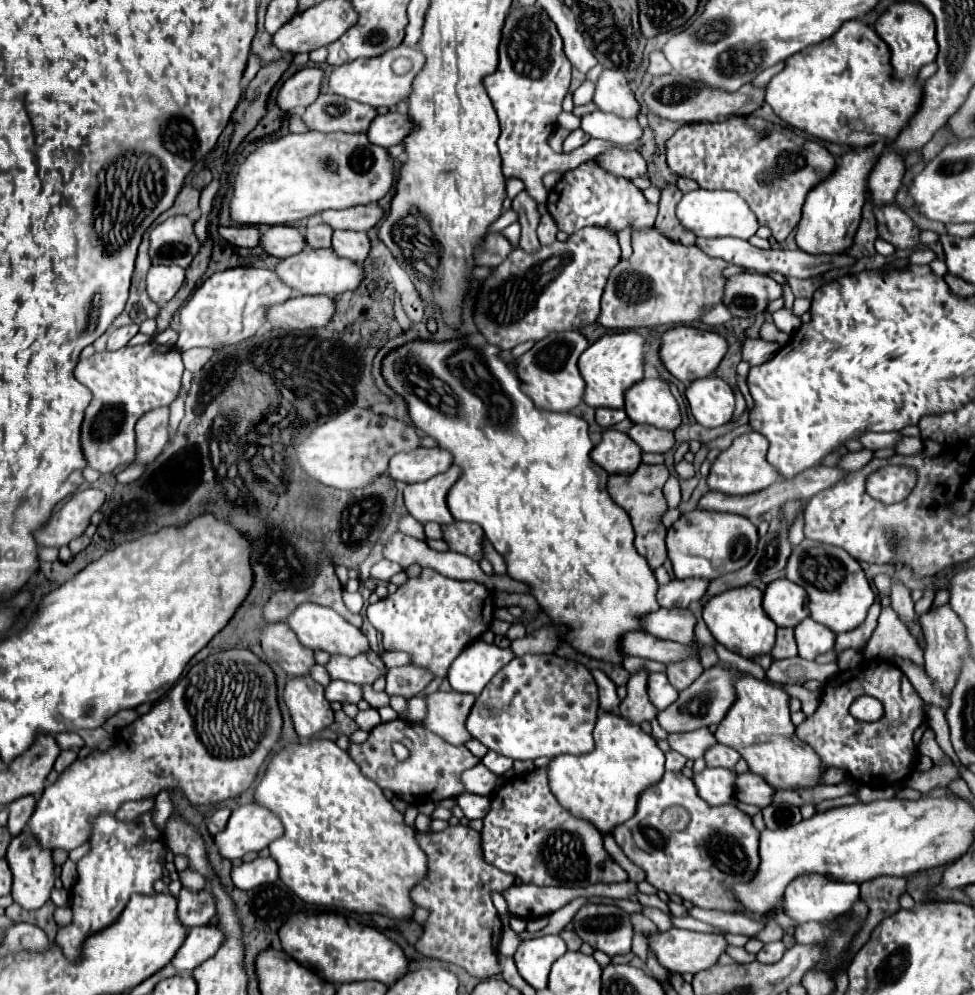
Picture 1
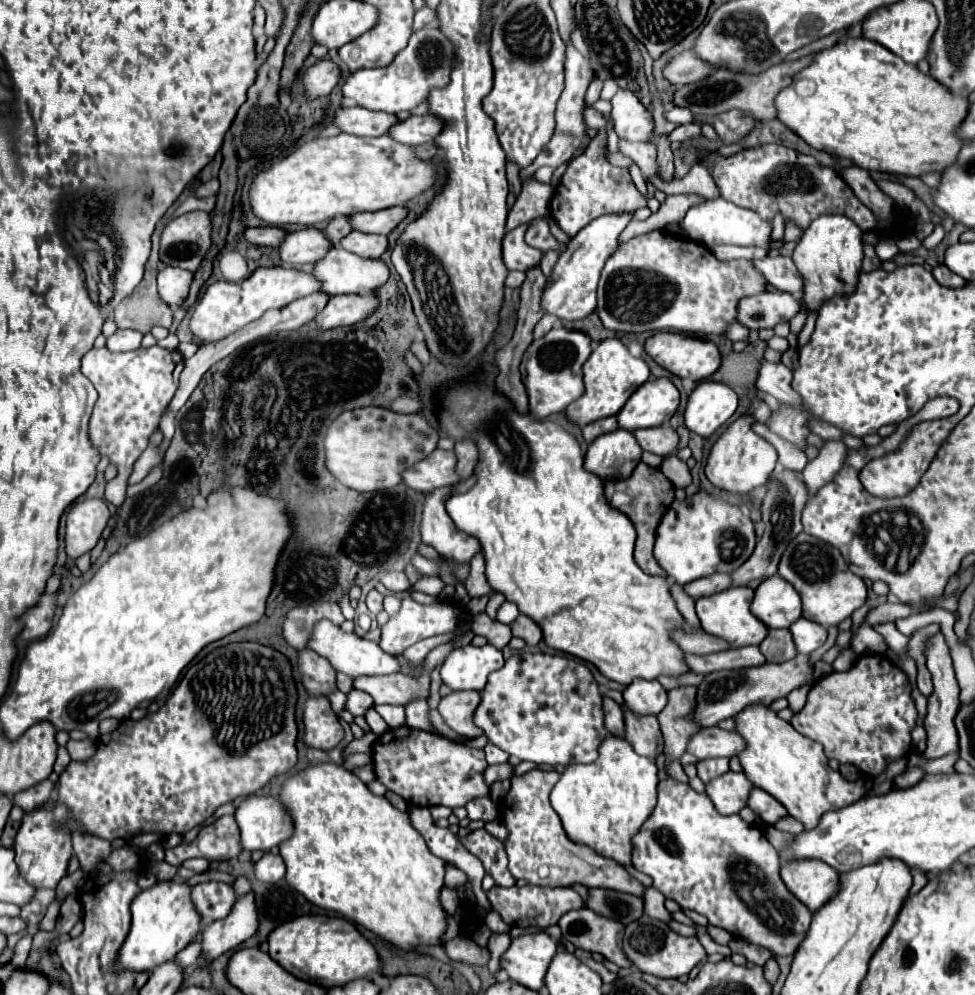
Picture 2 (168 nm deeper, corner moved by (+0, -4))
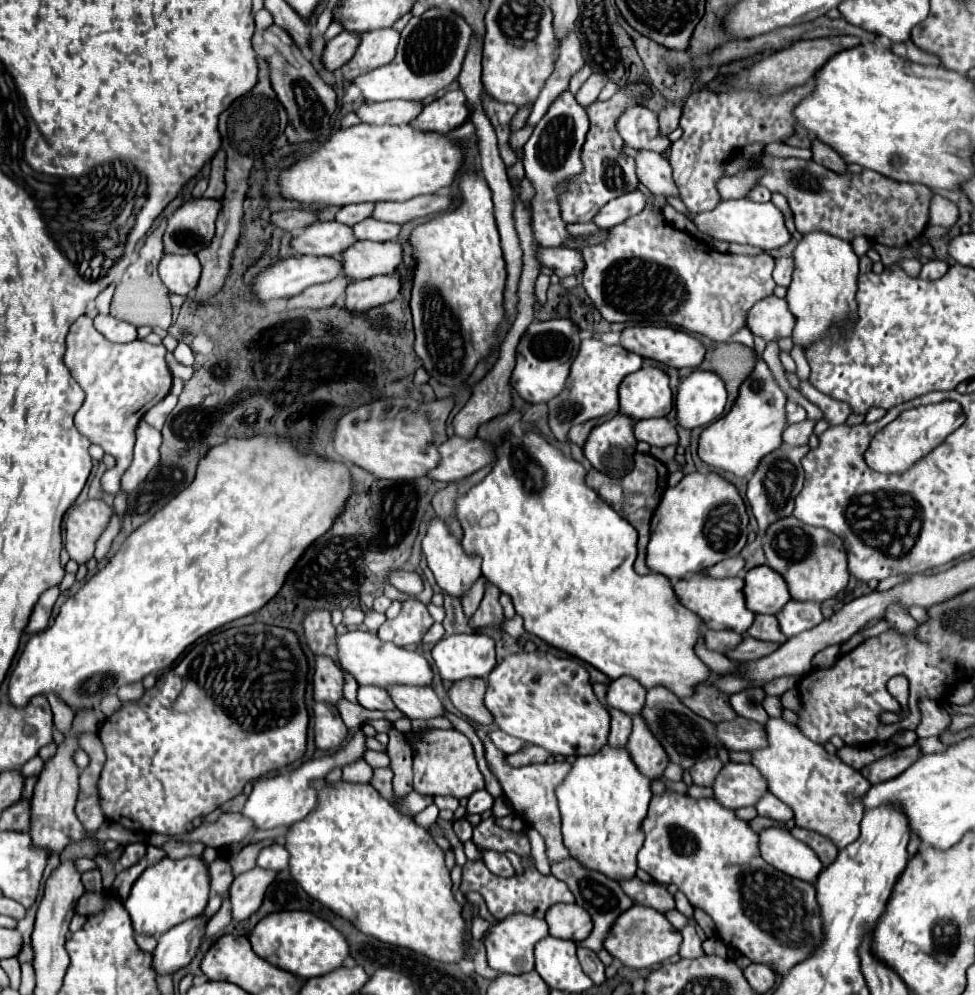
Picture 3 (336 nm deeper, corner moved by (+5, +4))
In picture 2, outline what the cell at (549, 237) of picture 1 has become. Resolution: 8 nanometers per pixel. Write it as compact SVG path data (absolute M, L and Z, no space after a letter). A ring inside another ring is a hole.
M550 249L550 251L544 251L542 255L542 263L540 263L540 269L544 271L544 275L548 277L548 273L552 273L552 267L554 267L554 261L558 259L558 251L556 249Z

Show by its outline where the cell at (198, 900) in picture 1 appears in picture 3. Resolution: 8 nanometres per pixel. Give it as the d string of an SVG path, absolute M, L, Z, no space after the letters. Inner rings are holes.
M225 857L215 859L209 865L209 875L211 875L211 889L215 893L225 895L225 891L229 889L229 885L233 883L233 873L231 873L231 865Z

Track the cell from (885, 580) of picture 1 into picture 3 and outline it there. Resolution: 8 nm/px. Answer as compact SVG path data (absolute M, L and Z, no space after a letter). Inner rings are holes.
M831 645L831 647L825 647L823 651L819 651L815 657L813 657L813 661L811 661L811 665L813 665L813 669L825 669L825 667L831 667L837 659L839 659L839 645Z

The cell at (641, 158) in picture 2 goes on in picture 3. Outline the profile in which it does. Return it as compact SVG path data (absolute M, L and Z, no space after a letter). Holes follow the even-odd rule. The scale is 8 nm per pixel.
M639 151L635 157L639 181L653 193L661 197L679 197L677 185L673 181L673 171L669 161L653 151Z

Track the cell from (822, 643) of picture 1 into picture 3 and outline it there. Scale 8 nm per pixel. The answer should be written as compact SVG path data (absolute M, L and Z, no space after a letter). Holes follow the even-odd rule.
M789 599L781 613L775 615L781 627L781 633L785 637L793 637L805 629L811 629L823 621L823 615L819 611L819 603L813 601L793 601Z

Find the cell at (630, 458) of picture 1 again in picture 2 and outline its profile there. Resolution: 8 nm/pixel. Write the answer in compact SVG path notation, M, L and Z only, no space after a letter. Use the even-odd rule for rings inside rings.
M616 429L598 437L586 453L584 467L600 479L626 479L640 463L642 449L634 435Z

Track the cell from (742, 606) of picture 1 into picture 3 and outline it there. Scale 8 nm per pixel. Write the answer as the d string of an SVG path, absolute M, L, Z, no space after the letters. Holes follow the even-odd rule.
M705 571L685 577L675 583L675 595L683 607L697 613L709 629L731 629L737 633L745 633L753 623L753 613L745 607L743 595L743 579L741 577L709 577Z

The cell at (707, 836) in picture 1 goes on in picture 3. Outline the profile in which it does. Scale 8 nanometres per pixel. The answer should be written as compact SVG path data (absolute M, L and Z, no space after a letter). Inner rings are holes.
M665 791L651 799L649 813L643 821L643 833L645 843L637 855L639 867L659 883L677 885L693 907L701 907L715 921L719 939L749 957L751 963L769 965L783 977L791 965L805 961L805 957L821 945L821 917L817 917L813 885L793 879L763 861L757 847L757 833L751 831L745 821L737 819L731 809L721 807L715 799L693 799L689 795Z

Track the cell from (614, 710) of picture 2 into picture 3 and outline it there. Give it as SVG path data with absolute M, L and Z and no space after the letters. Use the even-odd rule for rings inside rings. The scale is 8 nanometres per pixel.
M609 709L611 713L611 733L609 733L609 745L613 747L625 747L629 733L631 733L631 717L617 711Z

